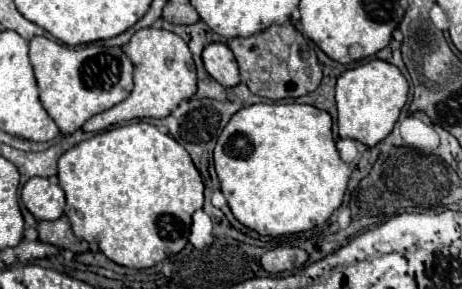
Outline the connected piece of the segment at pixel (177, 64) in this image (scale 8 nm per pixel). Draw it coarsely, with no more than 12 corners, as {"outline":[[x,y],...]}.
{"outline":[[143,28],[123,50],[135,88],[83,132],[165,118],[197,92],[191,52],[169,30]]}

